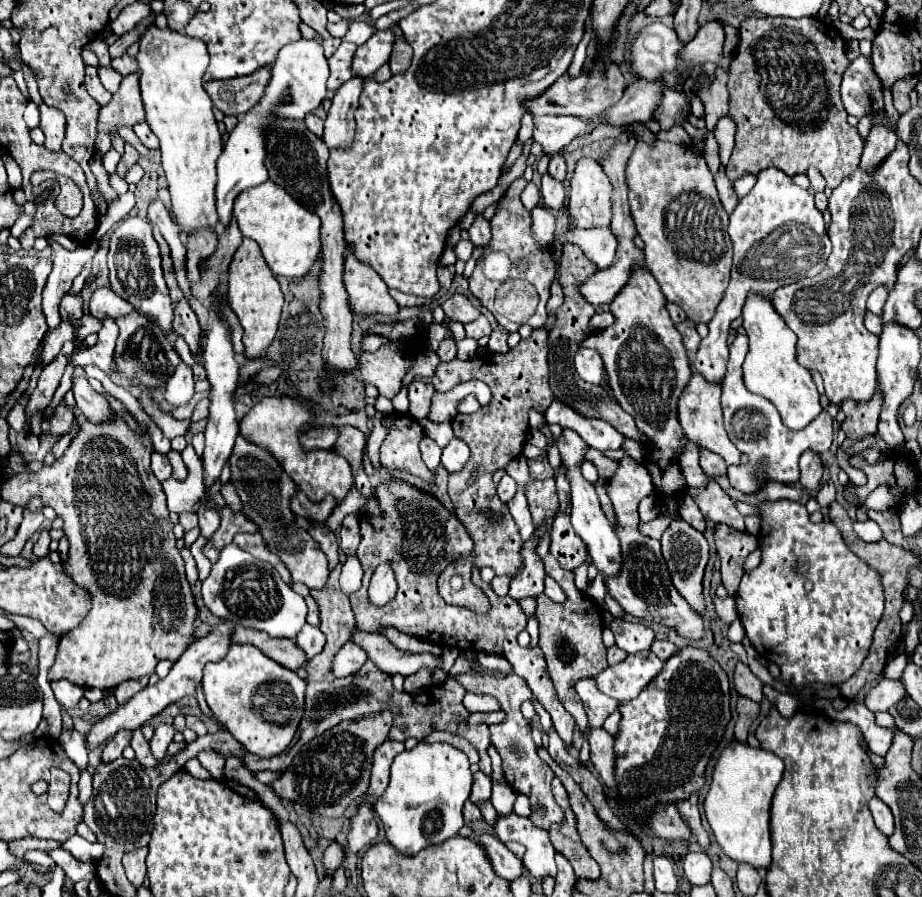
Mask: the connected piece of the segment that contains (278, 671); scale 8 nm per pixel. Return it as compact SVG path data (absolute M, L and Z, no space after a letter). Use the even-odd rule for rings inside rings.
M234 644L228 654L204 668L202 692L214 718L252 754L270 758L294 738L302 718L306 682L250 644Z

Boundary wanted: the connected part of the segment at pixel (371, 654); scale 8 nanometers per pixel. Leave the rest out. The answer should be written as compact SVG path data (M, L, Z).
M358 628L352 630L350 642L358 644L368 660L372 660L382 672L388 674L402 674L402 676L410 676L414 672L418 672L422 666L434 670L436 666L442 664L440 658L434 658L432 654L412 654L412 652L404 652L398 650L396 646L392 646L392 642L378 634L378 632L362 632Z

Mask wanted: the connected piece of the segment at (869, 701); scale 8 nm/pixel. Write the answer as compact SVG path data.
M880 680L878 686L874 686L868 696L866 696L866 706L870 712L886 712L888 708L892 708L894 704L898 704L898 700L904 700L906 690L902 680Z

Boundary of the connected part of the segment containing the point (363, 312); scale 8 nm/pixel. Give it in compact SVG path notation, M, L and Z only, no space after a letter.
M350 250L344 262L344 286L350 296L350 310L358 318L374 314L394 316L400 310L380 276L370 266L358 262Z

